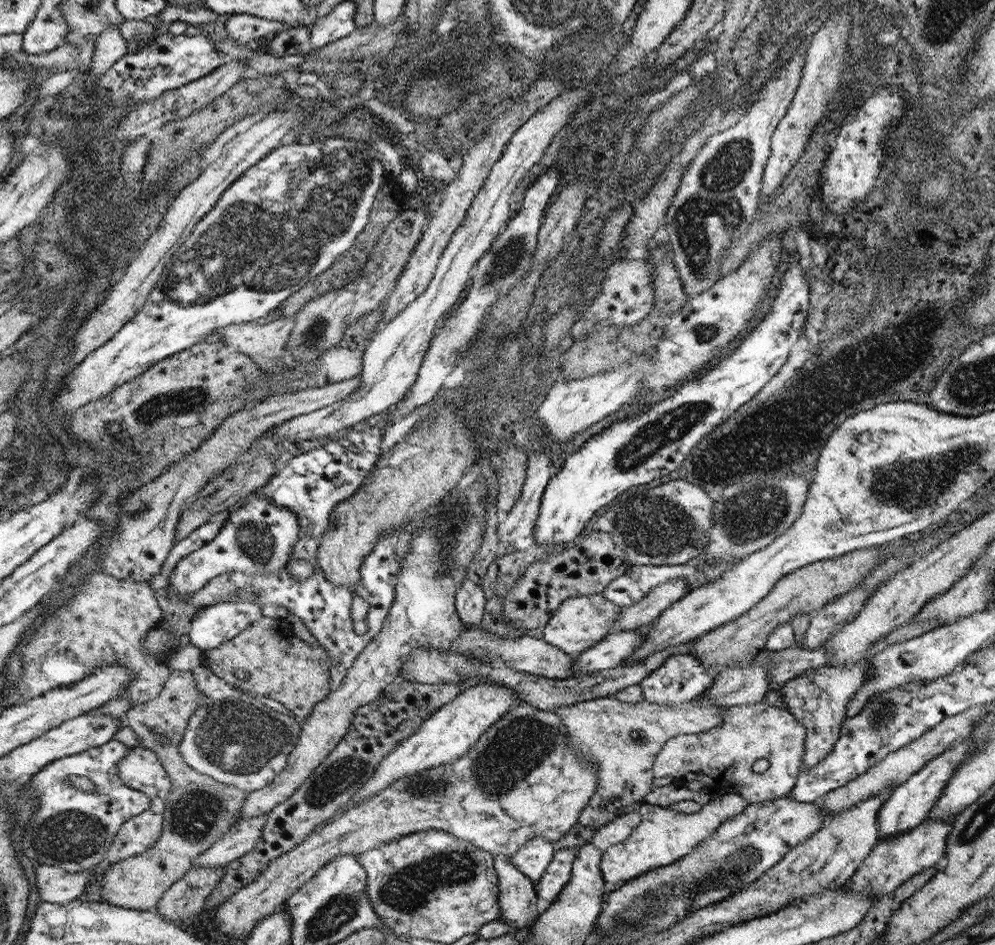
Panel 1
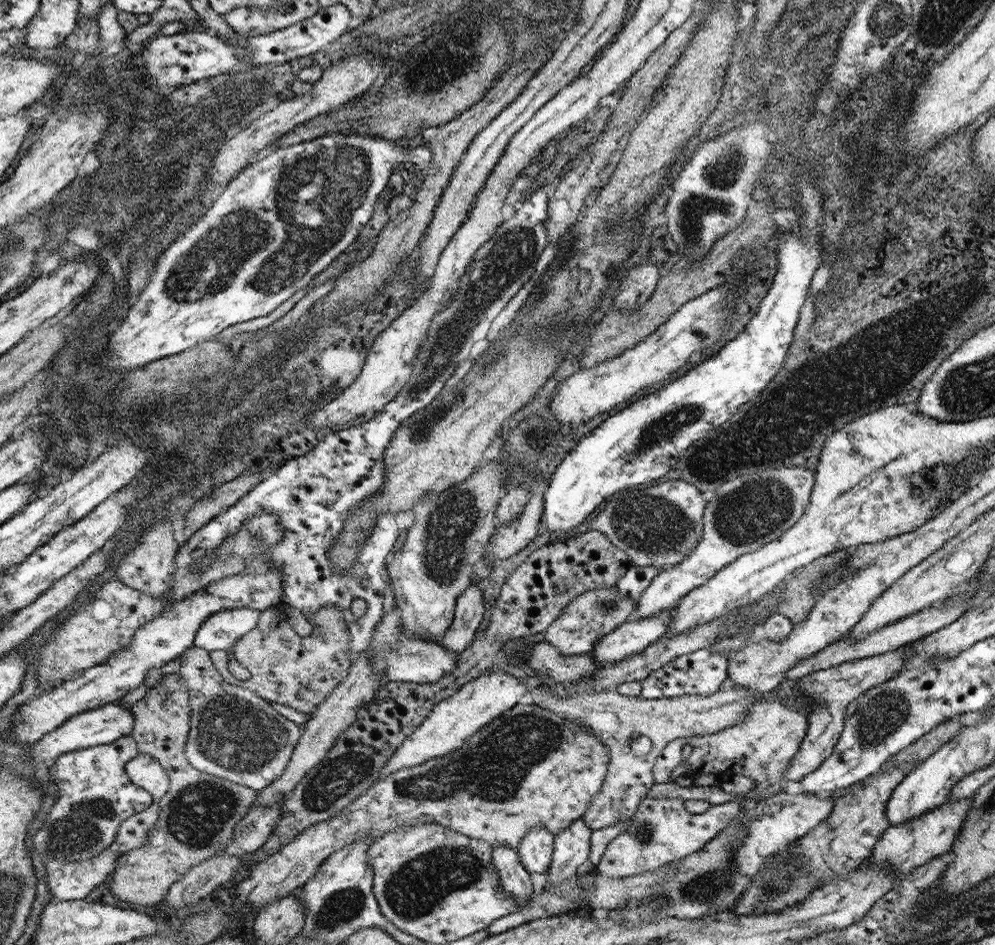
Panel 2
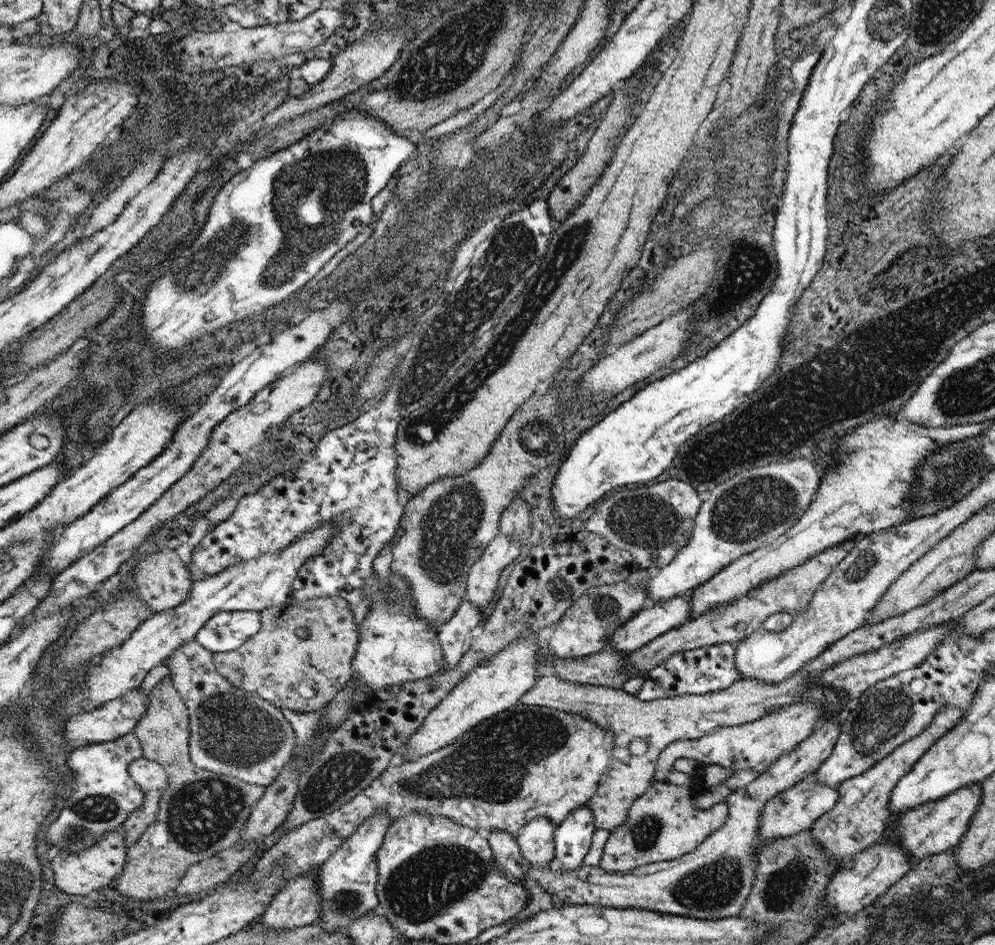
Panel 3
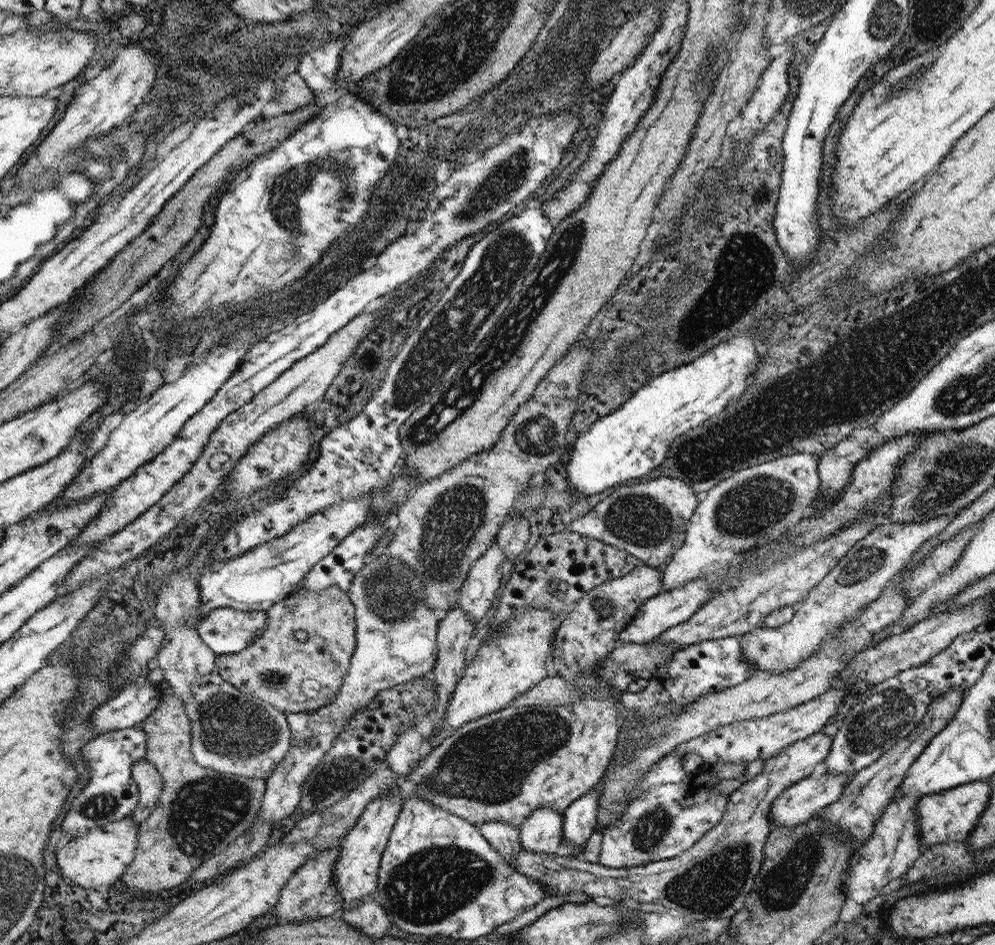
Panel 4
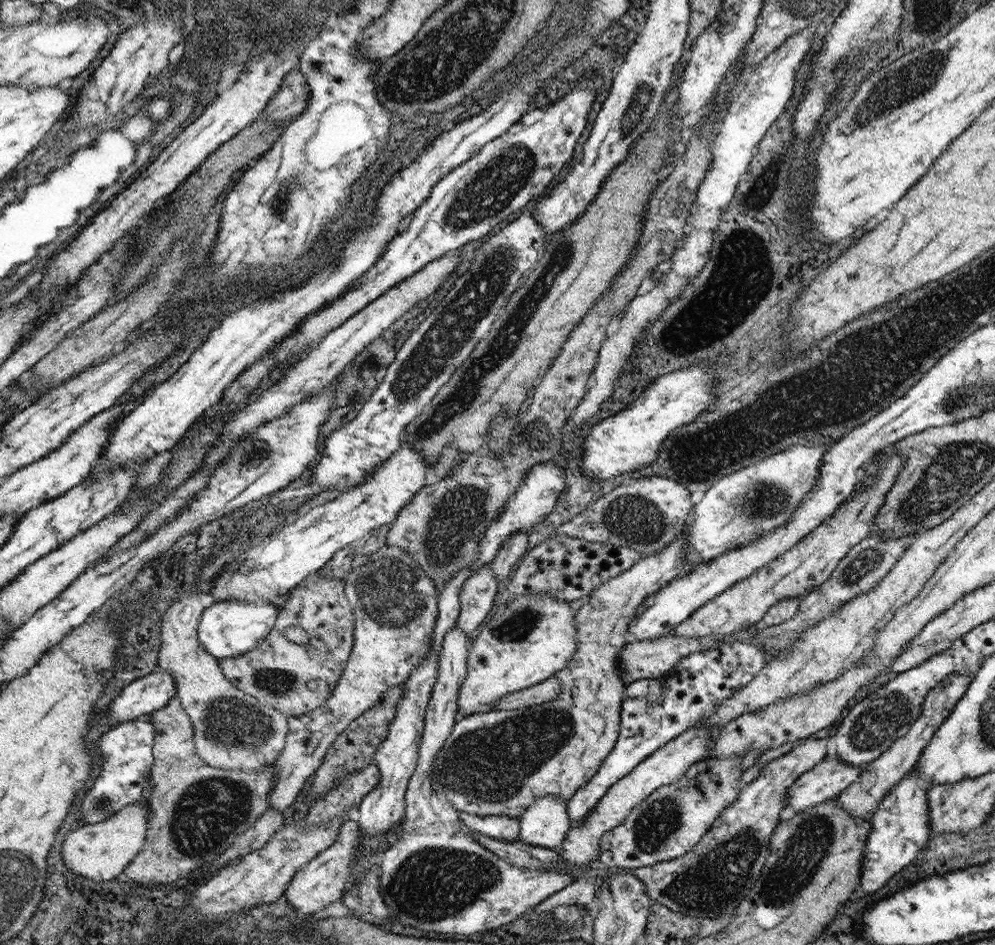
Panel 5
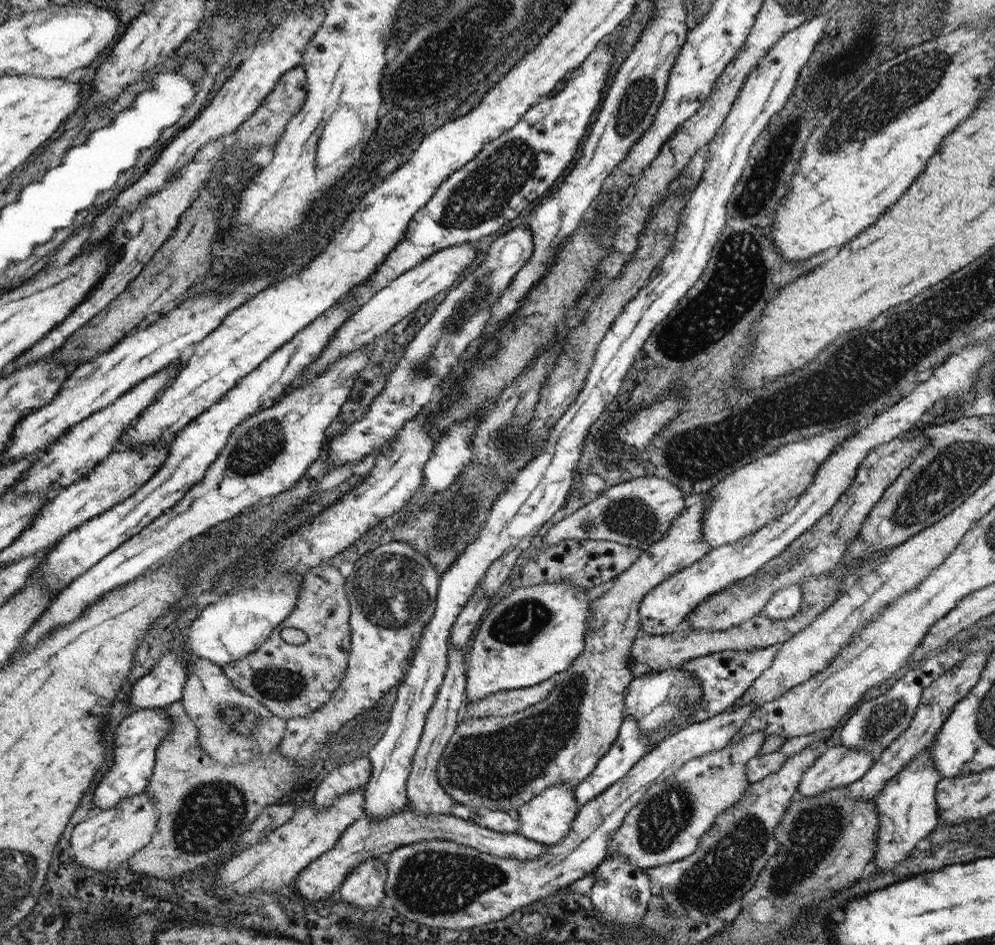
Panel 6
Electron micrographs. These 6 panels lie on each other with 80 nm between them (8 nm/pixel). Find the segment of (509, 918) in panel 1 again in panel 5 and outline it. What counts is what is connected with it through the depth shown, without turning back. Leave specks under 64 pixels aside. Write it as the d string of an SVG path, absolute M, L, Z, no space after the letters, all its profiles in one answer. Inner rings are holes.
M459 812L459 817L471 830L477 830L496 840L516 840L519 838L519 819L512 816L478 816Z

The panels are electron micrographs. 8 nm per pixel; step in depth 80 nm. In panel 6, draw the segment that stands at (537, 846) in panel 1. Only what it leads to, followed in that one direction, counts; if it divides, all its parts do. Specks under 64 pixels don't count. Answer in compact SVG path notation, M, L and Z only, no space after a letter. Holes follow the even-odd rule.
M558 785L550 787L544 793L540 793L538 797L534 797L526 804L523 804L517 810L519 812L519 827L517 832L522 836L532 838L536 842L547 846L562 841L570 833L579 810L574 792L574 787Z

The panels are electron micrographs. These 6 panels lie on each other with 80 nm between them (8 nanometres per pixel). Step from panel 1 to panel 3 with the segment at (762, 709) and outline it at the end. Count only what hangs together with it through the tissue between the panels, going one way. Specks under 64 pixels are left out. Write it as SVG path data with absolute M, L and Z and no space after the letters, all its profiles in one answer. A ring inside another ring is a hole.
M806 700L804 704L786 705L757 720L739 726L728 726L698 739L672 742L657 758L653 781L664 783L664 778L673 768L674 762L680 758L697 760L699 764L718 764L724 768L733 768L735 772L748 768L760 773L765 772L785 753L792 751L800 742L809 738L816 727L822 724L822 718L824 709L815 707Z

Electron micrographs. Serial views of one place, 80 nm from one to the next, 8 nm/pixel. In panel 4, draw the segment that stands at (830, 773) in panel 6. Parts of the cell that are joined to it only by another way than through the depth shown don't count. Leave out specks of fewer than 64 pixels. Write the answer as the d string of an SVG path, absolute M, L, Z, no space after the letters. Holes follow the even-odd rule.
M827 772L822 776L814 776L810 773L806 778L796 782L796 784L786 788L786 791L772 801L770 807L770 818L773 828L785 826L786 828L796 828L799 824L805 824L826 809L828 805L834 804L838 801L844 792L844 786L850 782L850 775L848 774L828 774Z

